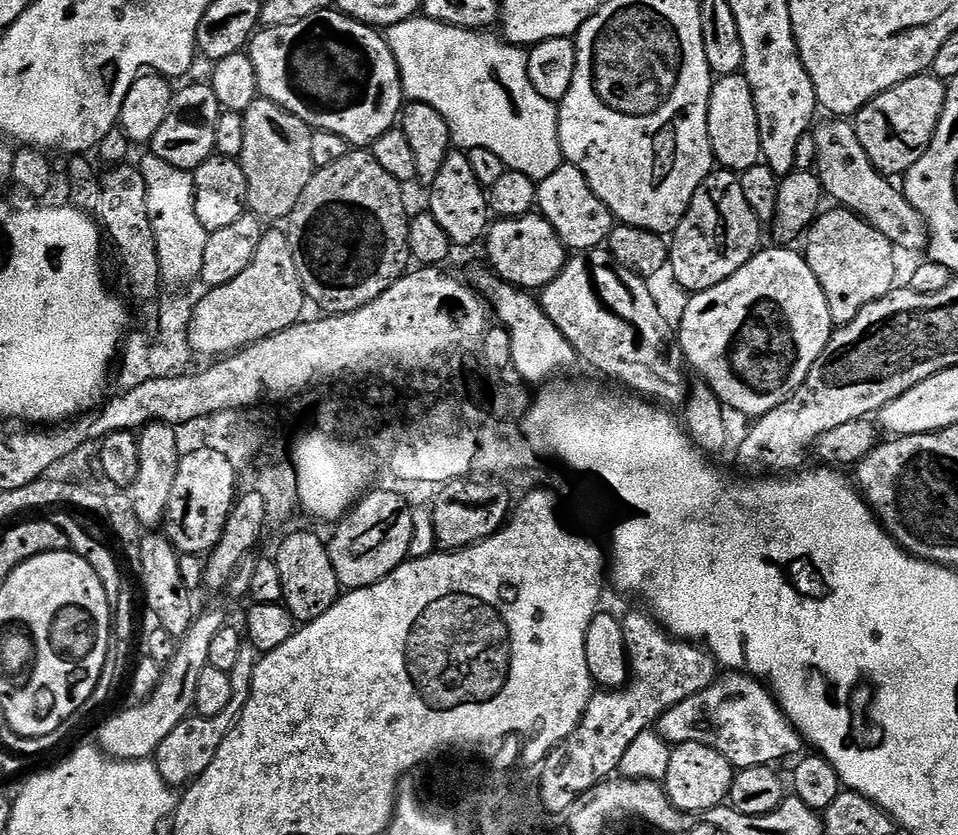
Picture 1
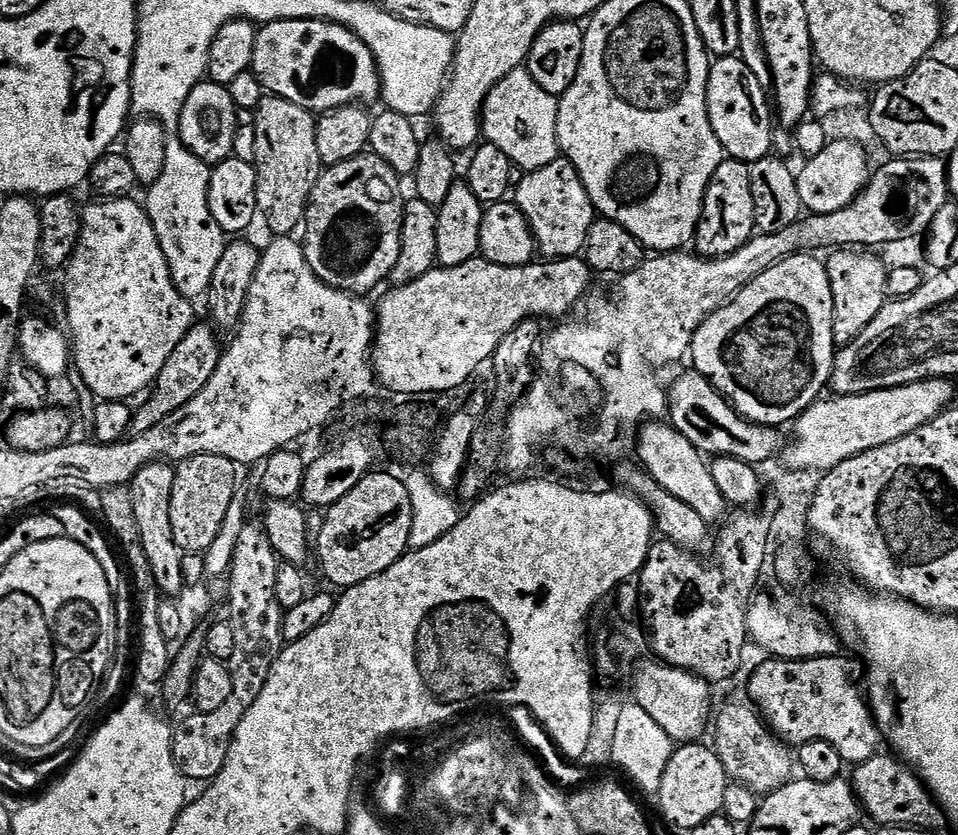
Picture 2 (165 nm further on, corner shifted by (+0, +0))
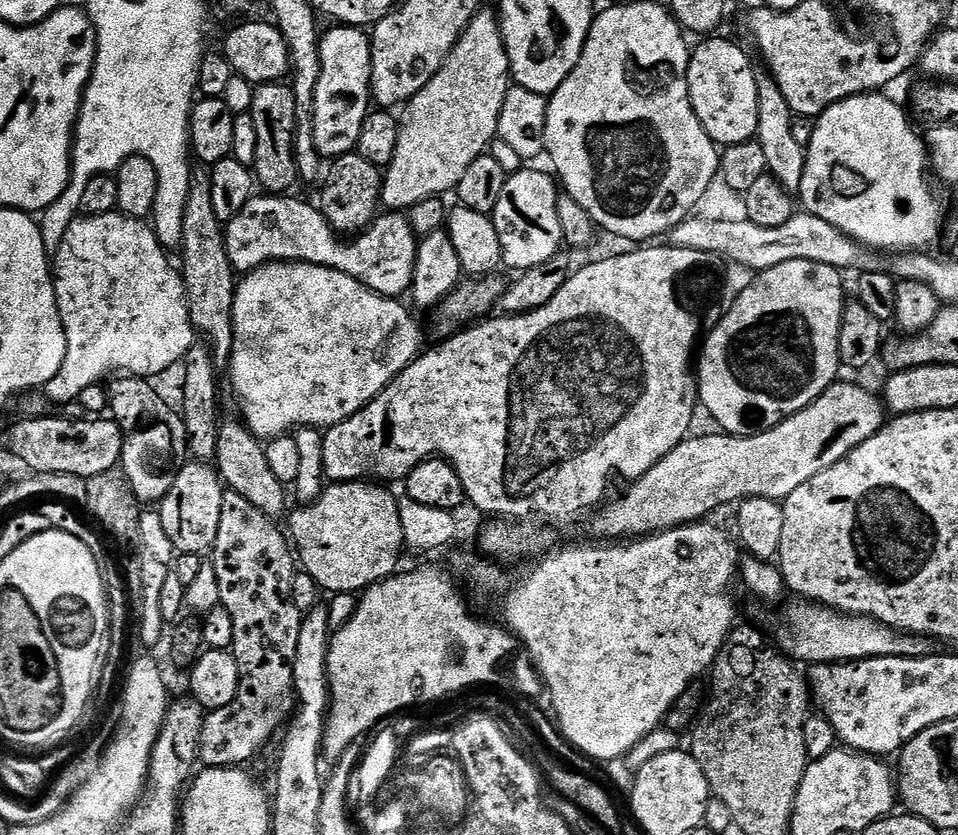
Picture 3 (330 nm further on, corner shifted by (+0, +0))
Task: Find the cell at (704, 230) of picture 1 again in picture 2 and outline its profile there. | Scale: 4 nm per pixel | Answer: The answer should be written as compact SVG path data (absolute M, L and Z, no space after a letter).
M726 158L720 163L718 170L714 170L708 183L708 189L704 195L704 205L700 211L700 220L696 223L695 251L699 255L709 258L729 256L734 254L734 250L742 247L752 235L754 235L754 202L750 194L750 170L743 160Z

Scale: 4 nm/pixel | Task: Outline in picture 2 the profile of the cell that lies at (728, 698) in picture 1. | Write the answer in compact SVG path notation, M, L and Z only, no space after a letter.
M837 654L813 660L764 658L748 680L746 695L781 740L792 746L815 740L830 742L842 754L845 765L855 766L877 755L876 747L881 747L882 737L868 701L861 689L856 689L842 657Z

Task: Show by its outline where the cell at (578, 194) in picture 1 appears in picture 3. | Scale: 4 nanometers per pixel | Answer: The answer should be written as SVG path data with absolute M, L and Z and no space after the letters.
M524 166L521 172L516 172L513 176L511 173L505 179L502 195L498 197L498 206L494 206L490 214L494 230L498 230L503 267L516 268L517 273L550 262L561 255L565 243L562 222L558 218L561 193L558 191L557 177L552 174L547 176L532 167L536 166Z

